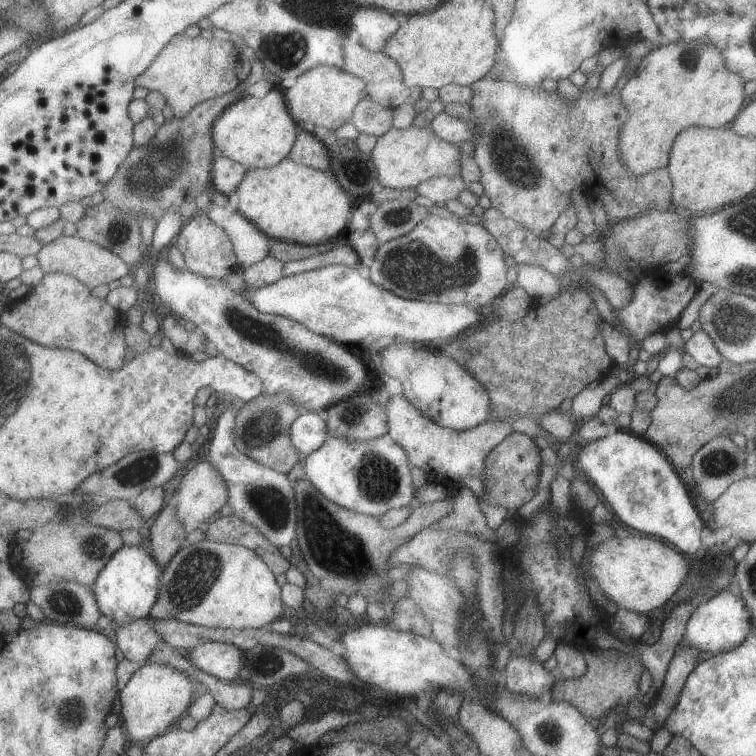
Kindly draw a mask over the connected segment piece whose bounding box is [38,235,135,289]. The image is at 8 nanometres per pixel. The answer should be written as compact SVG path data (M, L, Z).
M62 237L48 243L38 255L40 266L48 273L68 273L83 280L91 288L98 288L110 282L116 282L134 272L134 266L128 264L119 254L94 241L75 237Z

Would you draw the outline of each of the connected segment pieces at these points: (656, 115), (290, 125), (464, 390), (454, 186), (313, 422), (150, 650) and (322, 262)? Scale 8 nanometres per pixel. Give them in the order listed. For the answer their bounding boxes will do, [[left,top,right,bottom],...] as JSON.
[[620,39,748,176],[213,86,299,195],[386,340,490,431],[417,175,466,206],[293,411,330,458],[117,618,166,663],[285,245,363,275]]

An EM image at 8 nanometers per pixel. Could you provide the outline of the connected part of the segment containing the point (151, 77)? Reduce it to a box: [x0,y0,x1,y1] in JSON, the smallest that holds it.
[138,34,243,118]

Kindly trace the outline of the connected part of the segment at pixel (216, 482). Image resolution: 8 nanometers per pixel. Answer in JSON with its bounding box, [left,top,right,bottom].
[178,458,230,532]

